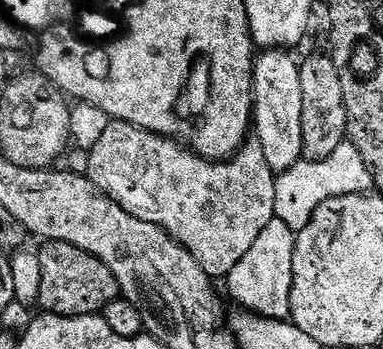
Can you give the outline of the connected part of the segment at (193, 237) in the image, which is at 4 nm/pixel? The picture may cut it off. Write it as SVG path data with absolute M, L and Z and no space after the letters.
M112 121L108 125L108 129L104 132L104 137L96 142L94 148L90 152L90 169L88 177L104 194L123 207L128 213L132 213L136 217L140 217L144 221L152 221L152 225L160 225L163 227L174 239L183 243L192 255L196 257L196 261L200 261L200 265L211 277L228 277L232 273L232 269L236 269L236 265L240 265L240 261L244 258L244 253L248 253L248 249L252 249L252 245L256 245L256 239L260 237L260 233L264 233L264 229L276 217L274 210L276 209L276 185L278 180L276 173L268 165L268 157L264 155L264 149L261 142L250 141L246 146L229 161L215 161L212 159L204 159L197 152L190 150L189 147L183 145L179 140L167 139L165 135L157 135L151 131L140 129L131 123L119 123Z

